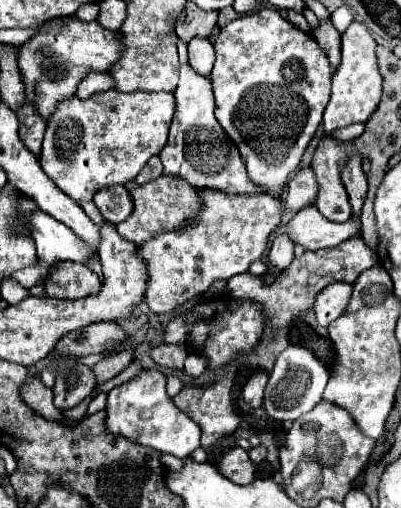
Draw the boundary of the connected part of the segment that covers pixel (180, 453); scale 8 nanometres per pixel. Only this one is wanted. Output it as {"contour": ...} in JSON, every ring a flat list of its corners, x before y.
{"contour":[[141,370,129,382,113,388,109,392,107,412,109,432,121,434,137,444,157,448,159,452,167,452,177,458,187,458,195,448,199,448,201,428,167,396,165,374,159,370]]}

